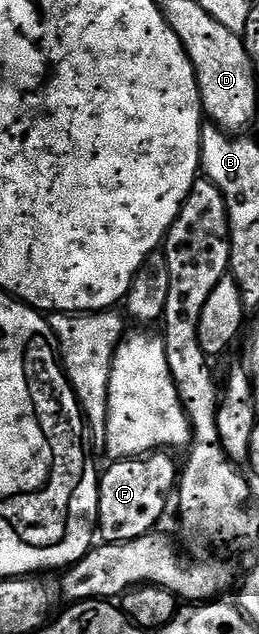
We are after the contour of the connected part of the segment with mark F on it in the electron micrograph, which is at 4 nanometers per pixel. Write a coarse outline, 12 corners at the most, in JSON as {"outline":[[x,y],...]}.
{"outline":[[170,452],[119,459],[99,479],[104,542],[152,532],[177,485]]}

